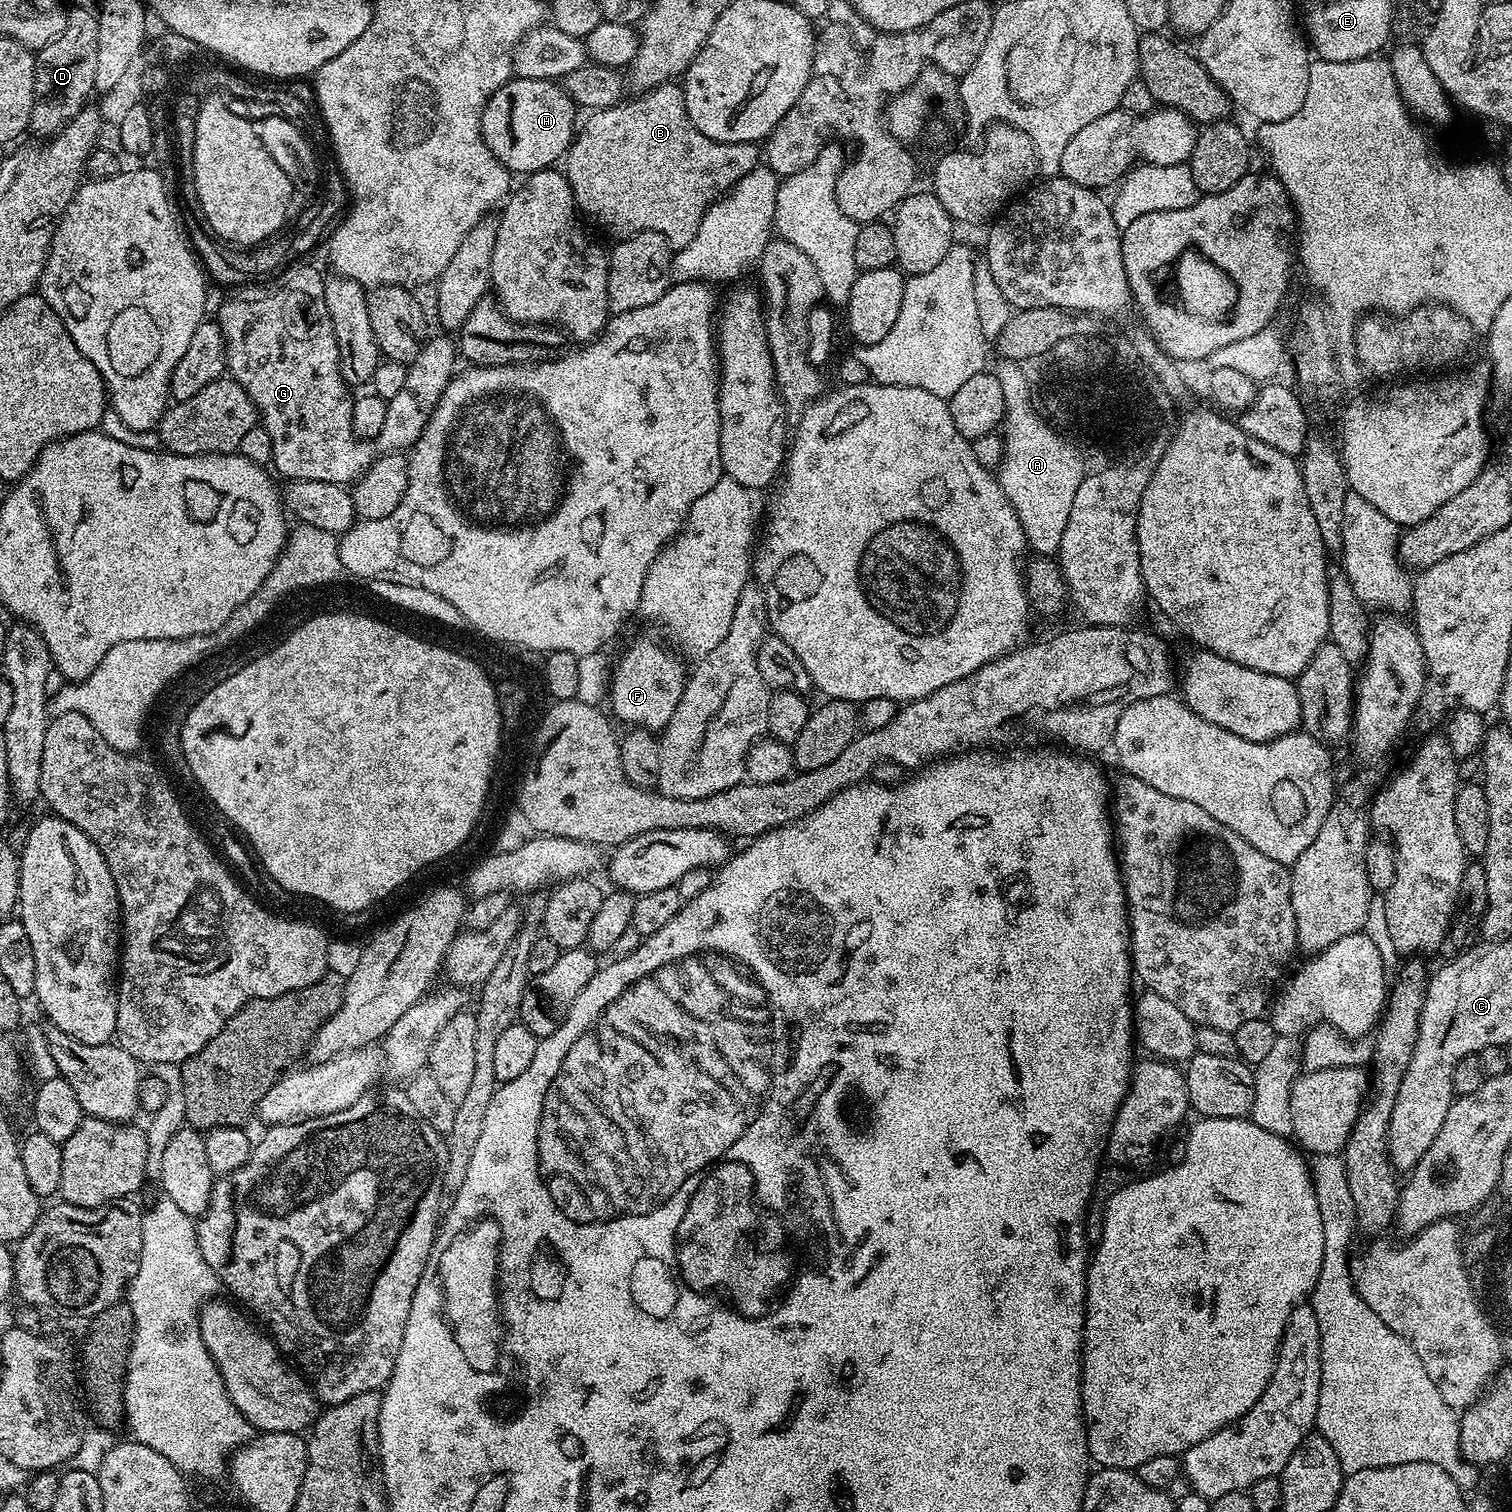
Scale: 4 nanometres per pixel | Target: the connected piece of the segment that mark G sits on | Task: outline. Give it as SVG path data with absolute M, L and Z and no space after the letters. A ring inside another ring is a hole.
M296 262L284 269L271 281L272 288L264 288L268 286L252 286L247 289L245 296L232 296L220 308L220 317L218 323L222 334L224 335L224 358L226 361L226 372L231 379L238 381L242 386L242 390L246 390L246 394L250 394L250 398L254 402L258 413L259 423L270 434L270 439L274 441L274 458L271 462L273 469L277 468L282 475L285 476L285 481L293 480L309 480L310 482L334 482L351 486L359 480L360 476L372 465L378 453L385 452L404 452L411 450L418 442L418 438L422 438L422 430L426 430L426 422L430 422L430 414L434 414L434 406L438 406L438 402L442 398L442 394L446 390L446 386L452 381L453 376L457 375L458 367L456 368L456 360L458 361L458 344L455 339L452 340L451 335L440 334L444 336L433 335L422 346L420 353L408 365L408 373L406 374L406 383L403 384L402 390L398 393L398 398L394 398L388 405L388 417L386 418L386 426L384 432L378 434L375 440L360 440L354 434L352 429L352 417L346 414L346 400L344 404L344 391L346 385L340 379L339 373L340 363L338 362L338 342L334 342L334 326L330 322L330 310L326 310L326 290L324 282L326 279L325 273L320 273L312 264L304 264L306 262Z

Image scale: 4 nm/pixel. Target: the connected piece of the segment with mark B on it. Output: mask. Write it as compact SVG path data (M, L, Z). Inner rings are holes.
M669 82L666 84L660 84L657 88L653 88L651 90L645 91L643 94L637 95L640 96L637 100L629 99L627 102L621 102L616 104L612 108L607 108L606 110L598 110L597 112L591 113L587 118L588 121L583 121L582 127L577 131L571 146L569 146L566 153L566 165L568 164L568 168L566 167L566 175L568 177L568 181L570 182L570 186L572 187L572 193L574 194L574 198L576 199L576 207L579 209L581 213L585 217L588 216L592 220L597 220L598 223L601 224L602 227L605 228L606 231L609 232L610 235L616 236L612 238L623 238L625 236L633 236L634 234L638 234L639 232L660 232L665 236L668 240L668 245L671 246L672 249L677 250L679 248L684 248L690 245L690 242L693 241L694 236L698 233L699 223L702 222L703 216L706 214L707 210L716 200L719 200L720 197L727 195L728 192L732 191L732 188L735 184L743 178L744 175L750 174L752 170L761 163L762 158L760 158L759 147L756 144L731 144L730 142L714 142L714 138L706 138L706 134L702 134L702 130L698 130L693 126L690 122L690 118L686 114L686 98L684 97L683 87L679 83Z

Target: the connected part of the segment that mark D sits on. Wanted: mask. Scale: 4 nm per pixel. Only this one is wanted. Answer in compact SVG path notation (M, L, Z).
M76 8L71 9L68 12L68 25L66 30L62 30L62 34L58 34L58 38L54 38L54 42L50 42L47 46L39 49L38 55L36 56L36 77L34 78L34 106L32 107L32 113L30 114L30 128L34 133L37 132L37 137L40 138L51 138L60 132L67 124L74 119L74 117L82 111L89 103L88 95L93 95L96 83L94 82L94 73L98 66L98 26L100 22L100 17L95 11L92 12L88 8Z

